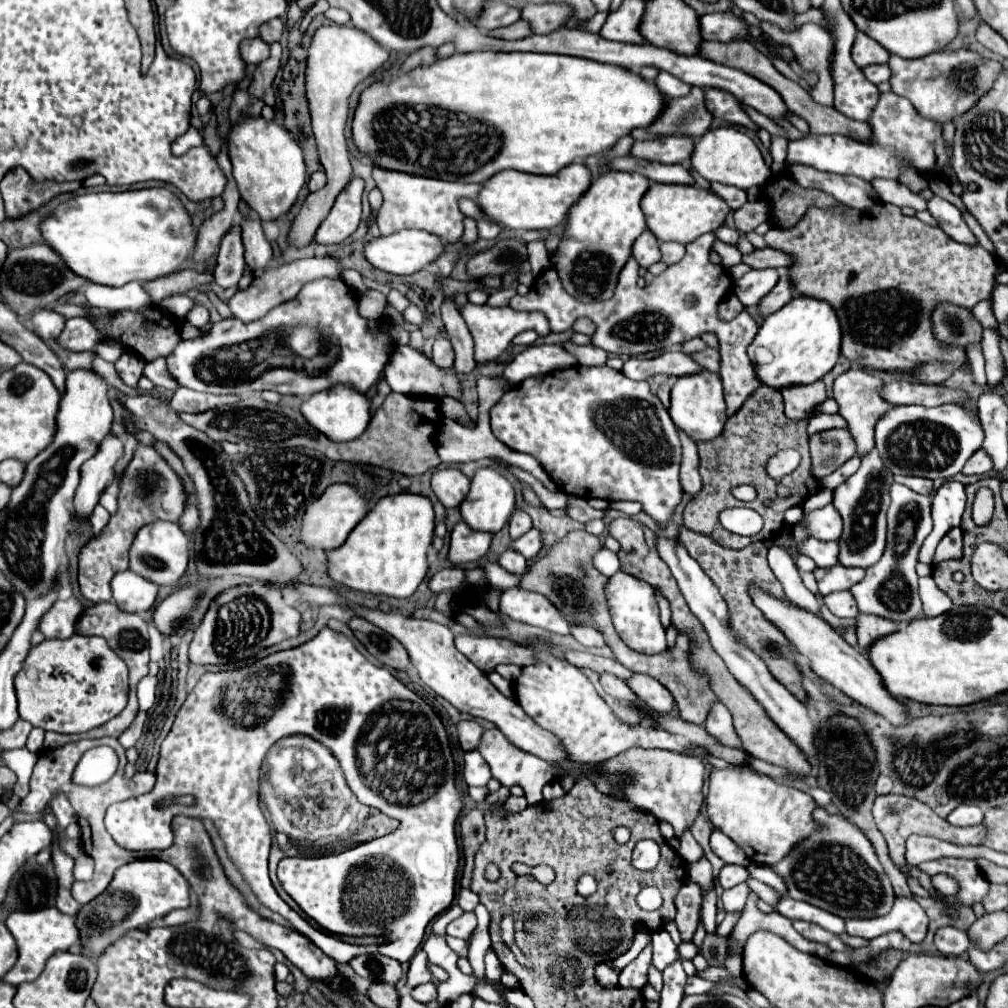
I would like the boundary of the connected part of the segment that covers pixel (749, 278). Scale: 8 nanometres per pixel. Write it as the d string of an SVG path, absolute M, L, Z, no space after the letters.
M753 269L735 281L733 291L745 307L751 307L751 305L757 305L767 295L767 291L775 287L777 279L779 279L777 269L763 269L763 271Z

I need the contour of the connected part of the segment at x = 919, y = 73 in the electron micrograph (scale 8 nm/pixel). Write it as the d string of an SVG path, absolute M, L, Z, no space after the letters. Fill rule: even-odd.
M945 49L919 59L903 59L891 55L889 69L893 73L889 81L893 93L909 99L921 117L945 125L959 119L993 89L993 83L1001 75L1003 65L999 61L985 59L971 49Z

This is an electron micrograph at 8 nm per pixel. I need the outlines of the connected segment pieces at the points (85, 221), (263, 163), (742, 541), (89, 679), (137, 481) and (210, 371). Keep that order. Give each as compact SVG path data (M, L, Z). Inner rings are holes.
M167 187L73 197L45 219L41 231L77 275L113 287L129 281L145 283L177 271L197 241L197 229L183 201Z
M245 117L239 125L231 127L227 141L233 177L241 197L257 211L261 221L275 221L285 215L297 201L297 195L307 181L303 153L291 133L273 121L265 121L263 117Z
M767 385L759 387L759 391L755 391L755 395L751 395L751 399L747 399L747 403L743 403L743 407L727 419L725 429L719 437L715 437L711 443L697 443L699 459L701 459L699 473L701 473L701 479L703 479L703 491L693 501L687 503L685 513L683 513L685 515L685 525L689 529L699 531L699 533L711 535L713 539L717 539L717 543L721 543L725 547L735 547L735 549L747 547L753 541L773 539L785 525L783 523L783 513L793 505L801 505L807 497L815 495L821 489L819 481L815 479L815 475L811 471L807 425L807 419L789 419L783 413L783 399L781 399L779 389L767 387ZM783 449L797 449L801 453L799 467L793 473L789 473L781 479L781 485L787 485L791 489L791 497L785 499L785 501L777 499L777 495L775 495L777 481L773 477L769 477L767 471L765 471L767 459L771 455L783 451ZM743 483L755 487L755 491L757 491L755 501L743 503L743 501L737 501L731 495L731 489L735 485L743 485ZM767 499L771 501L771 505L763 505L763 501L767 501ZM727 507L751 507L751 509L755 509L765 521L763 529L753 537L737 537L735 533L725 531L719 525L717 515L719 515L721 509L727 509Z
M79 637L69 639L45 639L43 643L29 649L21 671L15 675L15 693L19 701L19 717L29 721L33 727L57 733L85 733L111 717L119 715L127 705L127 665L109 649L101 637Z
M139 445L133 459L125 467L119 477L119 509L111 517L109 525L91 541L87 541L79 553L79 587L81 595L91 601L109 601L111 589L109 581L115 573L127 569L127 545L131 545L135 533L155 521L171 521L175 523L183 509L187 491L183 479L171 469L171 465L155 451L151 445Z
M317 279L315 283L307 283L303 287L303 291L299 291L299 295L275 309L271 309L263 319L259 321L251 321L251 323L243 323L241 319L235 319L235 317L229 317L229 319L223 319L219 323L215 323L207 333L205 337L201 339L191 339L191 341L183 341L179 343L179 347L175 347L175 351L171 353L171 357L167 357L167 365L169 365L169 373L187 389L193 389L193 391L203 391L203 393L215 393L215 395L221 395L221 393L235 393L235 395L243 395L245 391L261 391L261 389L271 389L271 391L277 391L281 395L301 395L301 397L311 397L313 393L319 393L323 389L329 389L329 387L335 387L335 385L349 385L353 387L355 391L359 393L365 393L371 385L375 385L381 377L381 371L383 367L387 365L391 353L393 353L393 337L391 337L391 327L385 323L385 321L375 321L375 319L367 319L363 315L359 315L359 301L357 301L357 295L339 279L331 281L331 279Z

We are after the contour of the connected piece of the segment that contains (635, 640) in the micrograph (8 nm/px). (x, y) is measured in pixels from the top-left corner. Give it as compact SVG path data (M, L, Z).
M625 571L615 573L613 577L609 577L607 583L607 601L609 601L609 611L613 617L613 625L619 633L619 637L635 651L653 655L659 653L667 647L667 639L665 639L665 627L659 621L659 607L655 601L655 593L653 587L643 581L637 579Z

